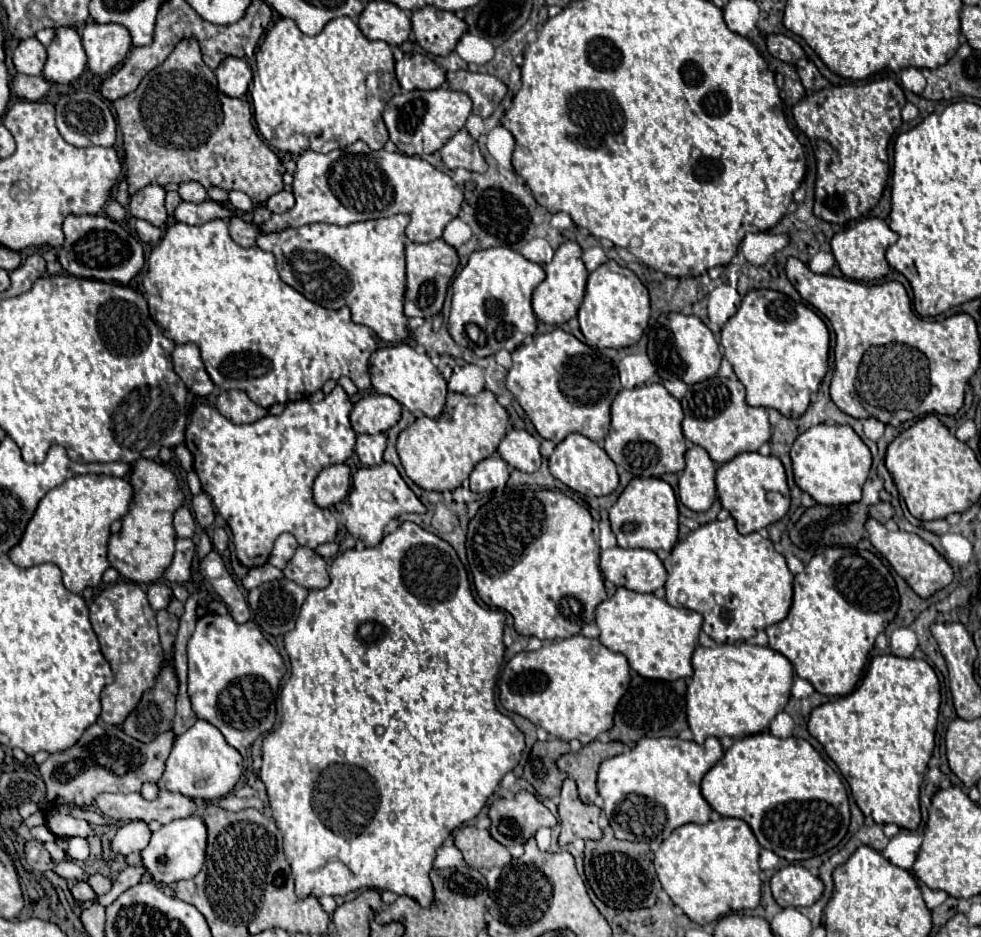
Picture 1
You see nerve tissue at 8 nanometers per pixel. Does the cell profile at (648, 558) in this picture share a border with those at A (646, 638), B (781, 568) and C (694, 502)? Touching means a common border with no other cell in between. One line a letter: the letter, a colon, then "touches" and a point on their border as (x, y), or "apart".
A: touches (635, 590)
B: touches (666, 572)
C: apart

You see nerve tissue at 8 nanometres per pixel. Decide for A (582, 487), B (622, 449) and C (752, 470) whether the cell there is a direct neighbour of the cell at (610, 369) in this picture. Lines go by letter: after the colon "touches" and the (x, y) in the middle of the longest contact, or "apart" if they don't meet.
A: touches (580, 434)
B: touches (610, 415)
C: apart

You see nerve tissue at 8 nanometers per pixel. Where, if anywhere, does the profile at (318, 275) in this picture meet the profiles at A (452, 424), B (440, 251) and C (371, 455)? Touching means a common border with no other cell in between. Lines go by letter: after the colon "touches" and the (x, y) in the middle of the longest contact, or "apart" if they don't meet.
A: apart
B: touches (406, 280)
C: apart

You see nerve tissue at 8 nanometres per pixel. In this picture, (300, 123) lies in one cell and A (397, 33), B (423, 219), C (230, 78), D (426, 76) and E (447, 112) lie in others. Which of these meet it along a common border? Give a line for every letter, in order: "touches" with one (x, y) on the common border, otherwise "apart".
A: touches (369, 38)
B: touches (341, 148)
C: touches (251, 80)
D: touches (397, 78)
E: touches (382, 117)

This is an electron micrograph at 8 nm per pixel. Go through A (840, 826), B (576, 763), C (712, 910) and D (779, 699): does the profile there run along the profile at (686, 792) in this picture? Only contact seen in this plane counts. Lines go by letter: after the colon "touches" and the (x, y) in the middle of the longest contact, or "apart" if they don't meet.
A: touches (702, 779)
B: touches (597, 774)
C: touches (683, 824)
D: touches (706, 738)

